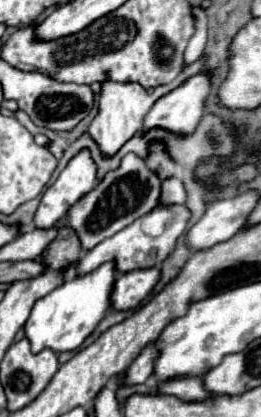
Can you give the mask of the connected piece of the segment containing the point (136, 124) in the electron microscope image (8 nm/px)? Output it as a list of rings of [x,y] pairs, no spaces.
[[[200,58],[194,62],[194,64],[186,66],[172,83],[161,85],[155,88],[153,92],[148,92],[148,90],[146,90],[144,86],[140,86],[138,82],[112,82],[110,78],[102,80],[102,82],[100,82],[100,94],[98,94],[98,102],[100,102],[100,104],[98,104],[98,114],[96,114],[96,118],[92,120],[92,124],[88,126],[90,136],[98,142],[98,146],[102,148],[102,152],[104,152],[106,156],[116,154],[116,152],[120,150],[120,146],[122,146],[126,140],[130,140],[130,138],[136,134],[136,130],[142,126],[144,116],[150,112],[152,104],[154,104],[158,98],[178,87],[184,80],[190,78],[190,76],[199,73],[205,64],[206,58]]]

